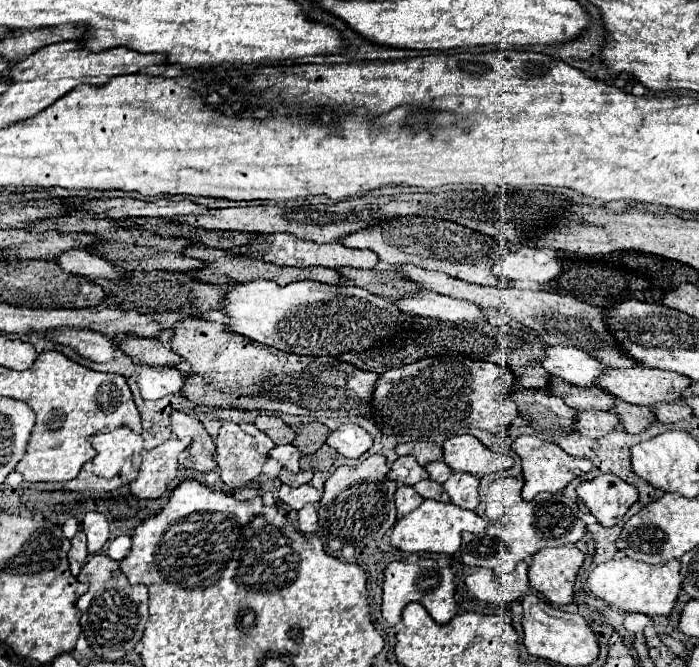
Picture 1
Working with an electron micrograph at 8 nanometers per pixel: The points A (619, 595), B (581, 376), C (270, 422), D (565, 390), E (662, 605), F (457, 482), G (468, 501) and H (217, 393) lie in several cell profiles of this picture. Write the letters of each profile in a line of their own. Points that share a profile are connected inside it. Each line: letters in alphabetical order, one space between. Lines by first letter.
A E
B
C
D
F G
H

